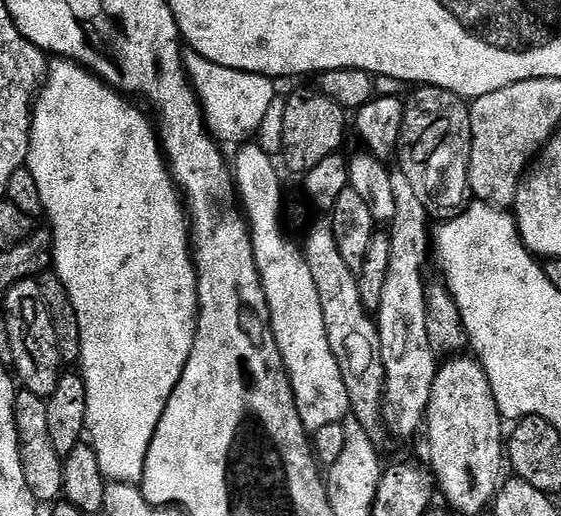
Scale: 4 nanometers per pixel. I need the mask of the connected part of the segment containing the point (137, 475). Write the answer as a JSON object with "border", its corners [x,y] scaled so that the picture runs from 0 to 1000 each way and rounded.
{"border":[[[93,112],[59,202],[55,279],[48,291],[45,320],[52,335],[59,335],[59,351],[66,351],[66,368],[73,372],[77,417],[91,430],[87,446],[91,461],[98,465],[94,525],[105,533],[109,548],[121,562],[123,579],[143,622],[141,703],[155,756],[153,841],[173,878],[173,901],[185,928],[198,936],[248,940],[255,934],[258,886],[266,878],[273,839],[294,800],[294,785],[308,754],[316,754],[316,738],[323,738],[323,723],[344,676],[355,607],[355,545],[348,531],[344,486],[337,477],[337,424],[330,415],[330,401],[323,391],[323,378],[314,364],[312,349],[305,343],[301,318],[291,298],[278,248],[271,233],[264,225],[262,233],[234,200],[239,198],[232,190],[203,176],[169,140],[155,136],[143,122],[132,122],[127,114]]]}

